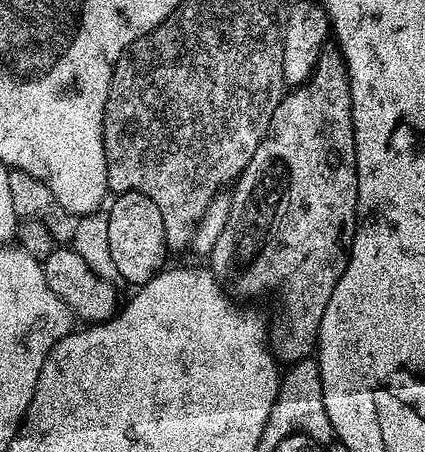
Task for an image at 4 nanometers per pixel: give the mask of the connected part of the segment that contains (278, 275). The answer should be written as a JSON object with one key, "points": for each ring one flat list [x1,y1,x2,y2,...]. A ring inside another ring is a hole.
{"points":[[324,47,322,54,320,54,317,58,315,69,313,70,313,74,310,76,310,78,307,79,304,84,292,87,290,91,288,91,286,95,284,95,283,101,280,102,277,106,277,110,273,110,273,118,271,119,271,125,269,126,269,130,267,131,267,136,257,146,257,150,253,154,253,158,249,158,249,162,245,166,243,173,241,173,239,177,237,177,237,179,234,181,233,189,234,188,235,192,232,191,230,193,231,209,229,210,229,222,225,222,225,230,221,230,221,238,217,238,217,246,213,246,213,250,211,251,211,253,209,253,209,261,211,260,211,264,209,263,209,270,211,271,211,273,213,273,215,279,223,285,224,289,226,289,226,291,231,294,240,292,241,295,247,296,250,294,250,292,261,291,262,288,272,288,273,291,279,292,279,317,276,318,275,324,273,320,273,327,269,332,269,347,272,353,274,353,274,355,278,357,280,361,287,360,286,362,294,362,296,360,306,360,312,355,312,353,316,351,317,345,319,343,319,327,321,326,321,318,325,314,325,306,329,306,329,298,333,298,333,290,337,286,337,282,341,278,341,274,343,273,343,271,345,271,345,269,347,269,347,257,349,255,349,249,351,247,351,240,355,236,357,213,359,211,359,207,357,206,357,198,359,197,359,195,357,194,357,178,355,177,355,139,353,138,353,118,351,117,351,91,349,90,347,67,345,66,343,55,341,55,341,53,339,52,338,47]]}

